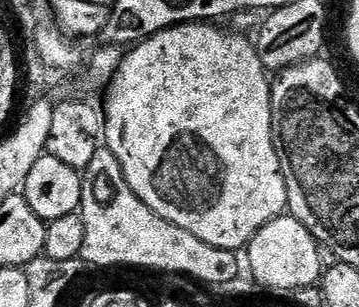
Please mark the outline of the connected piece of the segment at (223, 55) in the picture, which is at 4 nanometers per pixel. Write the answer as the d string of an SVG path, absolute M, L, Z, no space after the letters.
M210 21L179 23L177 27L165 27L160 33L149 35L140 43L135 43L122 56L122 63L108 80L106 91L106 117L104 113L105 150L111 151L120 163L120 169L136 197L148 205L161 219L168 220L180 229L188 229L192 237L200 237L216 249L228 249L235 253L249 247L257 231L276 217L287 214L287 193L280 161L272 141L272 113L270 112L270 84L268 72L258 59L253 42L242 35L221 35Z

